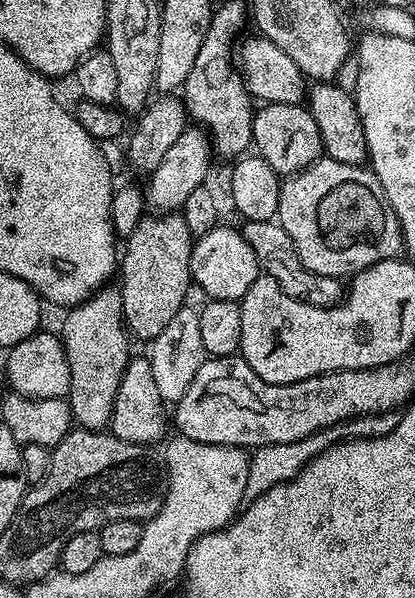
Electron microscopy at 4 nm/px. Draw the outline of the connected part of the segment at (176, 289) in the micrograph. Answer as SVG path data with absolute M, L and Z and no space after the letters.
M165 211L149 216L153 217L140 218L124 242L119 257L119 288L125 323L128 332L144 343L152 343L159 331L171 323L175 311L186 308L185 296L191 290L189 264L195 240L180 212Z

